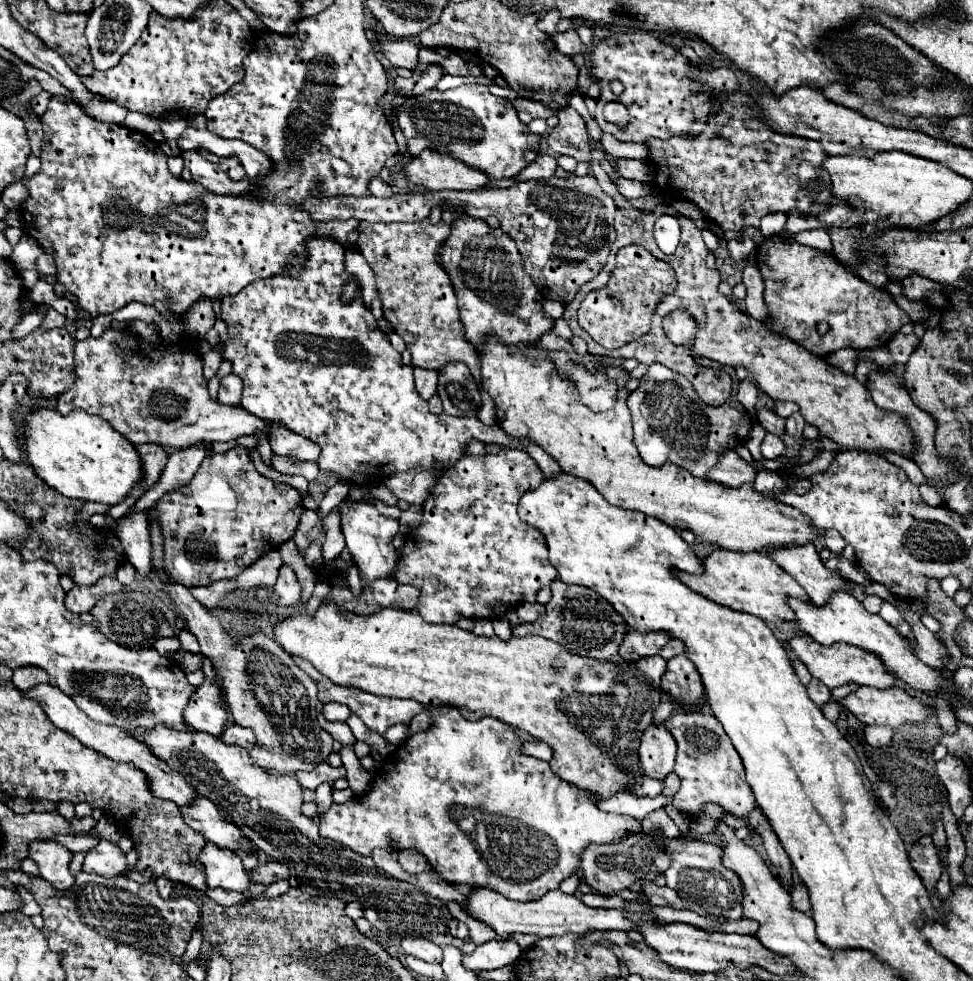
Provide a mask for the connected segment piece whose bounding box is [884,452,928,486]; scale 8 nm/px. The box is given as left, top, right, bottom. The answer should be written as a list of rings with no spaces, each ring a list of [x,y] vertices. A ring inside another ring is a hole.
[[[886,452],[884,454],[884,458],[886,460],[890,460],[892,464],[896,464],[896,466],[900,466],[902,470],[906,470],[906,474],[910,476],[910,482],[912,484],[928,484],[928,476],[912,462],[912,460],[906,460],[906,458],[902,458],[902,456],[898,456],[898,454],[892,454],[892,452]]]

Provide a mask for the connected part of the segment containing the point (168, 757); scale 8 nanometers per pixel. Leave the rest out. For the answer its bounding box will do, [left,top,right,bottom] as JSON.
[128,724,452,948]

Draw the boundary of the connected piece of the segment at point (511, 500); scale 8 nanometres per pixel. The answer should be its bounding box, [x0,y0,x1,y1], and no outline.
[394,448,557,624]

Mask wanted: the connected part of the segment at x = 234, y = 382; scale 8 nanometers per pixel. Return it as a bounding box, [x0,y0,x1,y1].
[218,374,242,406]

